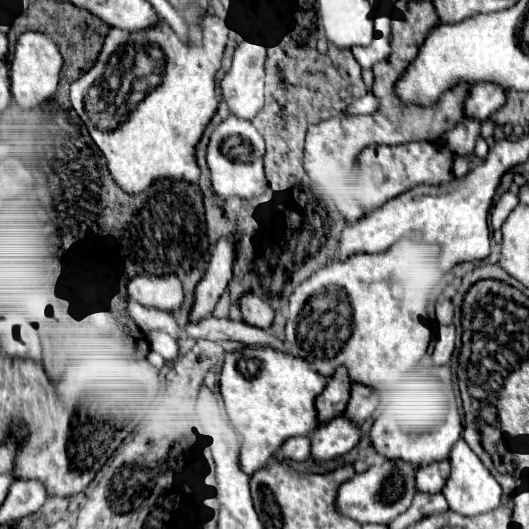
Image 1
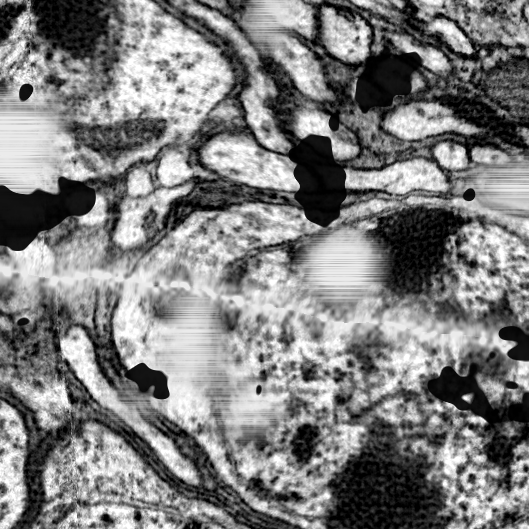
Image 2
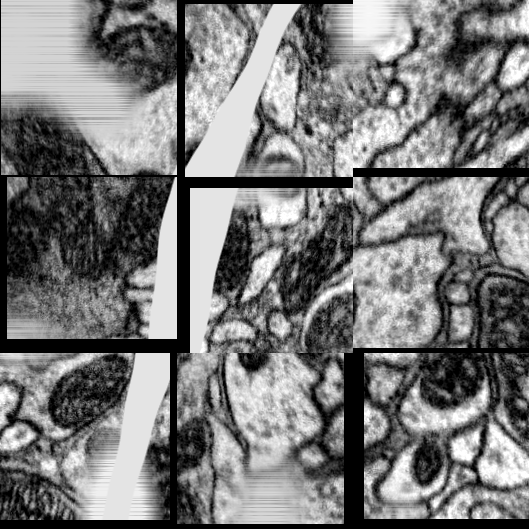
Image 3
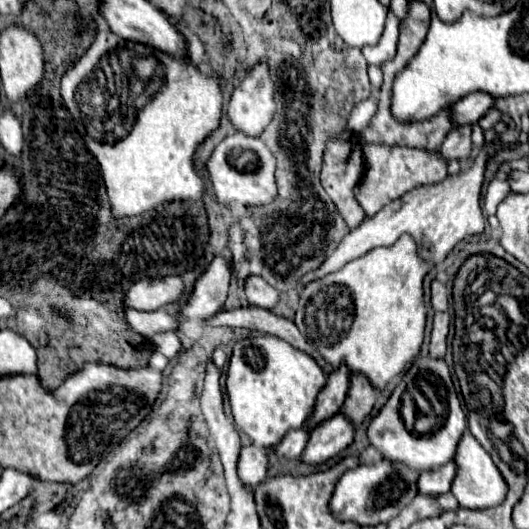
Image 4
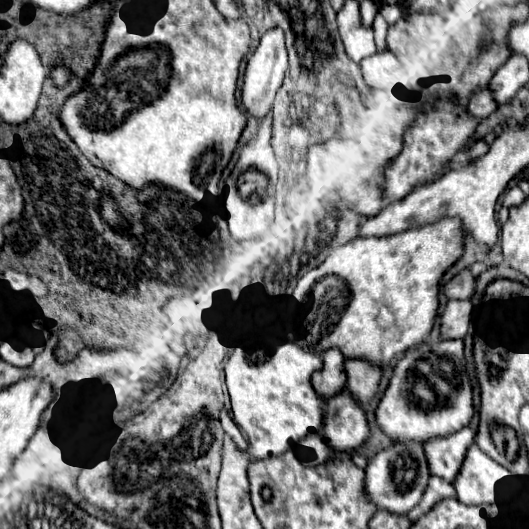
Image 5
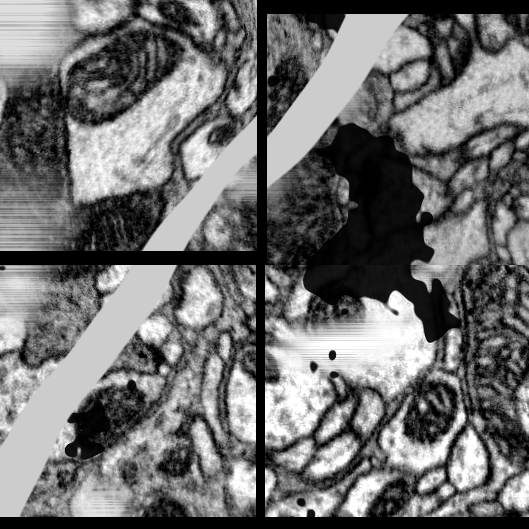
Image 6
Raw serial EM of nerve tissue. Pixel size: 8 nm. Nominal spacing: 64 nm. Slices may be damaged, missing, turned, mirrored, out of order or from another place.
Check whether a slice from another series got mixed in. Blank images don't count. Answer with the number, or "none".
2

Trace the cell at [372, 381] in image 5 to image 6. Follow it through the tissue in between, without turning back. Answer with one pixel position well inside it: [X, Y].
[371, 411]

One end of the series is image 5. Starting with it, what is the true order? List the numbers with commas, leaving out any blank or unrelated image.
5, 3, 1, 4, 6

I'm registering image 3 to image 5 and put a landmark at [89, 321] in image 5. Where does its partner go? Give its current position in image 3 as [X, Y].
[73, 317]

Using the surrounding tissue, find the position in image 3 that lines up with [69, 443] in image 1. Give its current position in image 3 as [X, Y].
[49, 408]

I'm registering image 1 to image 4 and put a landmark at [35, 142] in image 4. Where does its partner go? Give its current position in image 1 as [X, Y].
[40, 136]

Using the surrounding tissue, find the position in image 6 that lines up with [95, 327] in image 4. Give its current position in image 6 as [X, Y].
[80, 309]

